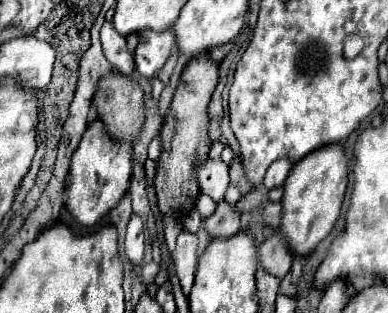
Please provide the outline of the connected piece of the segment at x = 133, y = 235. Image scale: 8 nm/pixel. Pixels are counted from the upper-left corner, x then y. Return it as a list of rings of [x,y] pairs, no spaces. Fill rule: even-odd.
[[[132,215],[130,217],[130,223],[128,223],[128,231],[126,231],[126,257],[130,259],[132,265],[138,265],[144,257],[144,223],[138,215]]]

